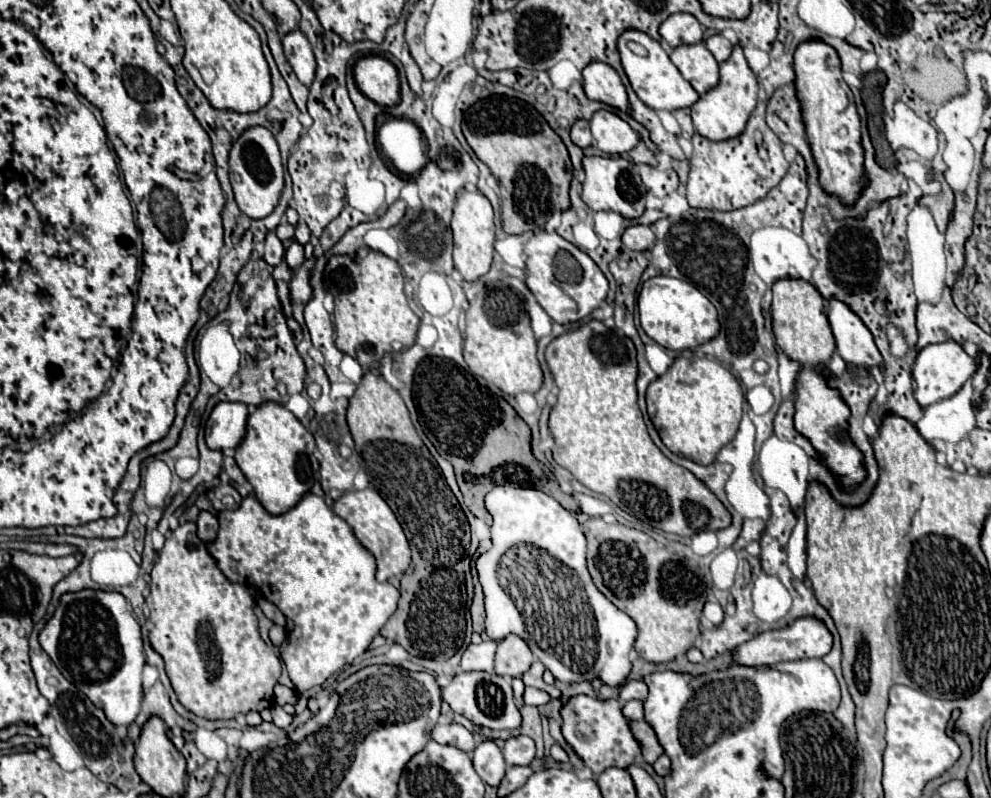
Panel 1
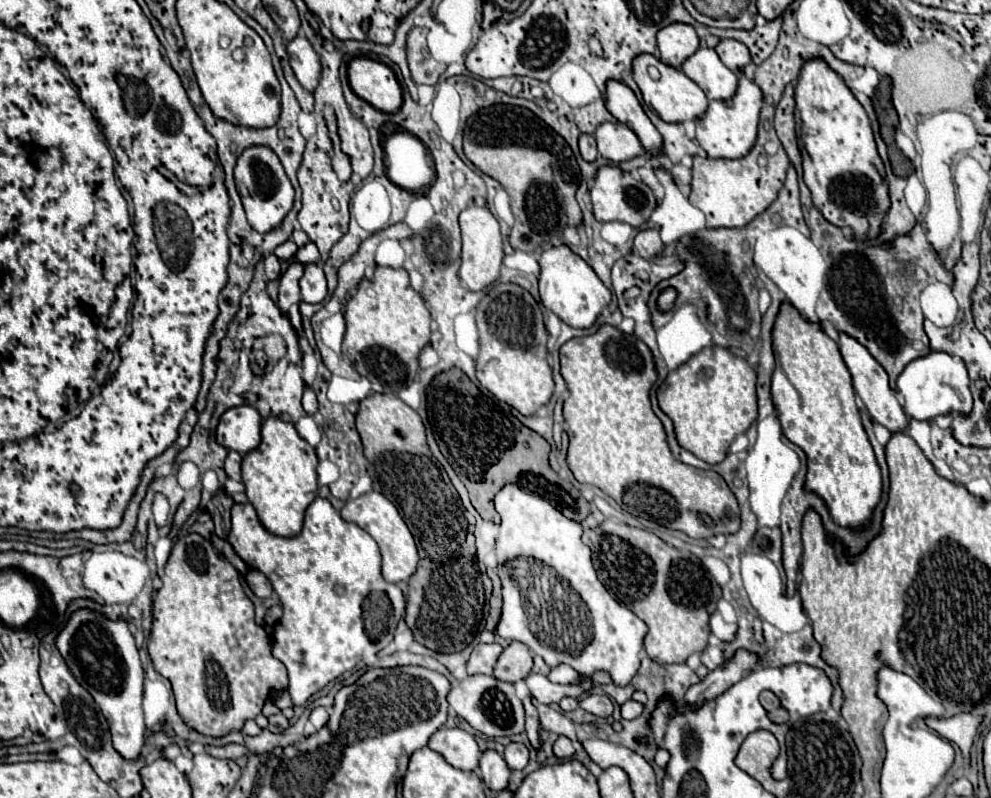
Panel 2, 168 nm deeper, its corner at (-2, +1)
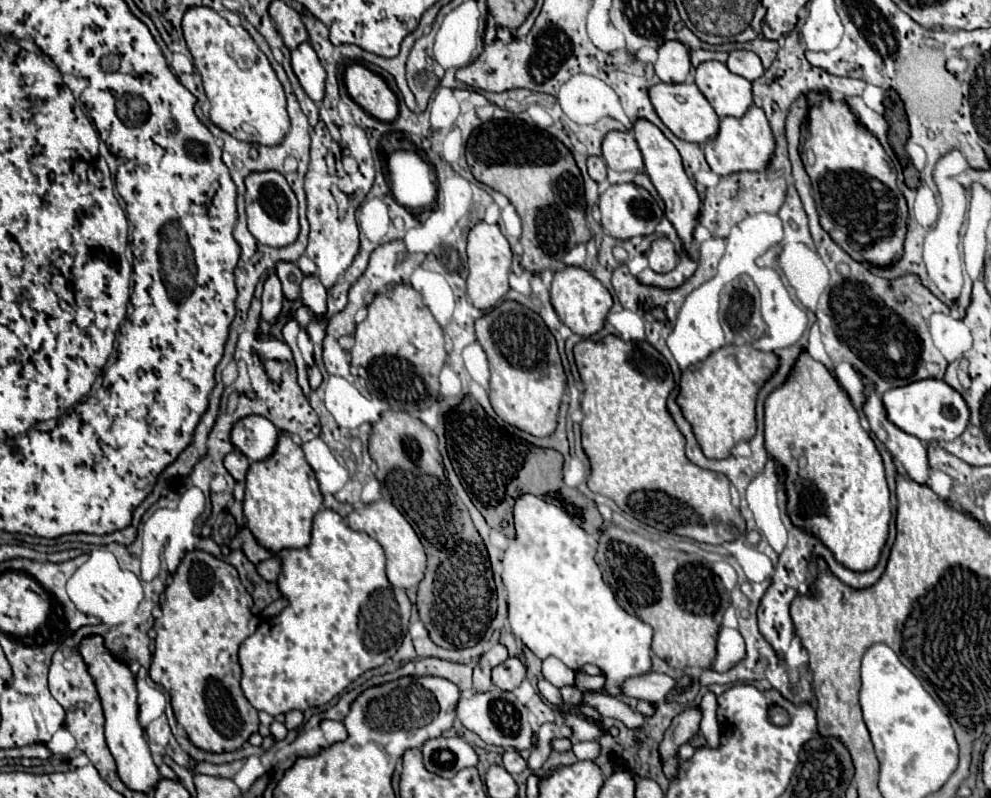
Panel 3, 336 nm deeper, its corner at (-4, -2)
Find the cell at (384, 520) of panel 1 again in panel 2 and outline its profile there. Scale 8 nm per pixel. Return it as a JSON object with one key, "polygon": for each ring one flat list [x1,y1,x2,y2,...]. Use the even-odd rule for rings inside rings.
{"polygon":[[367,492,355,500,347,500,343,510,341,510,343,520,357,524,359,528,363,528,367,534,373,536,373,540,379,544,381,548,381,556,383,556,383,578,387,582,405,582,409,580,415,570,417,570,417,546,413,540,413,534,409,532,407,524,403,522,399,510,393,506,393,502,389,502,381,492]]}

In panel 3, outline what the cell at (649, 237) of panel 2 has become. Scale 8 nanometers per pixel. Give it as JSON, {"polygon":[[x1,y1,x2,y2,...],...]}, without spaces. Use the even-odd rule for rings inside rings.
{"polygon":[[667,237,655,239,647,251,647,261,649,267,657,273,667,273,677,265,677,253,673,243]]}

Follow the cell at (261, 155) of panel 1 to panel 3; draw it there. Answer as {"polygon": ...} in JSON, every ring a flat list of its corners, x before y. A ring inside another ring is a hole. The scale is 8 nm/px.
{"polygon":[[255,171,245,179,245,205,249,231,263,245,285,247,293,243,299,235,299,219,297,219,297,197,285,177,279,171]]}

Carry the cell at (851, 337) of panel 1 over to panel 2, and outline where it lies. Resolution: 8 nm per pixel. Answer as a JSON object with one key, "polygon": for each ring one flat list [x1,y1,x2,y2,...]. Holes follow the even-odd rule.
{"polygon":[[841,334,839,336,839,350,841,350,841,356,843,356,843,362,847,364,849,372,851,372,851,378,853,378,853,388,857,392,857,396,863,400,869,416,879,422,881,426,885,426,891,434,897,434,897,432,905,432,907,426,909,426,909,418,905,416,895,392,889,388,889,378,887,378,887,372,881,368,881,364,867,352,865,346,861,346,857,340,853,340,851,336,847,334]]}

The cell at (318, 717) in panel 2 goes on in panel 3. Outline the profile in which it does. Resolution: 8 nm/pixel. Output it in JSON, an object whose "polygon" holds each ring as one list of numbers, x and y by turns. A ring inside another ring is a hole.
{"polygon":[[323,719,321,721,321,731,325,735,325,739,329,743,337,743,337,741,343,741,347,737,347,731,343,727,341,721,331,721,331,719]]}

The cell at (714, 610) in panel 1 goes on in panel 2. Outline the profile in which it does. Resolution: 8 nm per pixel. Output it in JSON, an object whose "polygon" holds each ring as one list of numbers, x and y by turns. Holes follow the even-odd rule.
{"polygon":[[715,610,715,612,711,614,711,632,713,632,719,640,723,640,723,642,731,642,731,640,735,638,737,624,725,624,723,618,721,618,721,614]]}

